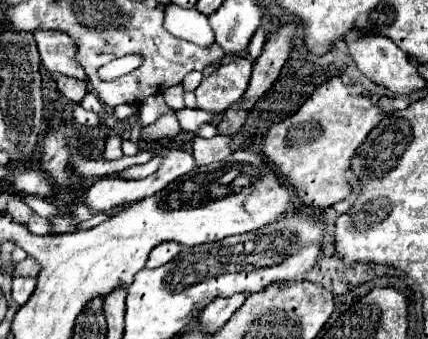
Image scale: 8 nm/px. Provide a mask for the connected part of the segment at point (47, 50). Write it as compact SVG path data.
M34 31L40 59L50 73L60 73L76 79L86 79L84 69L76 63L76 43L64 31Z

